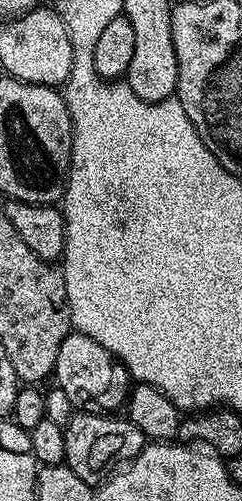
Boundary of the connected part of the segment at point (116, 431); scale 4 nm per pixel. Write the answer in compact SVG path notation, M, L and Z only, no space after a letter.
M109 412L74 413L73 419L63 429L65 432L64 465L69 466L71 472L79 476L79 480L90 484L100 483L110 468L117 468L131 461L147 445L145 434L139 432L139 428L135 428L135 424L130 422L128 417L114 416Z

